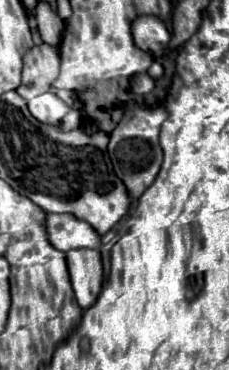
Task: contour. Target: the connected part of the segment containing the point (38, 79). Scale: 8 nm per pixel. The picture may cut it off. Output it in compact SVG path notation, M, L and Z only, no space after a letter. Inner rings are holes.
M50 45L32 47L24 57L24 71L22 71L22 85L16 89L18 95L24 99L32 99L38 93L46 93L52 89L52 83L58 77L60 57L58 49Z

